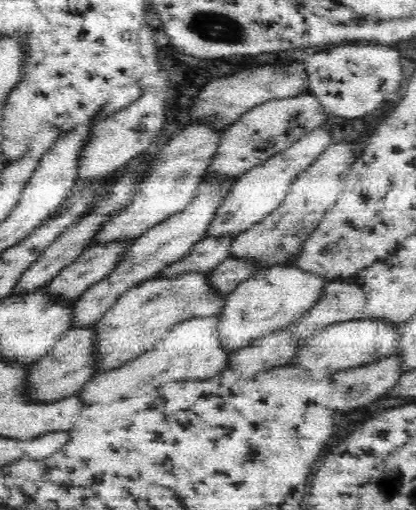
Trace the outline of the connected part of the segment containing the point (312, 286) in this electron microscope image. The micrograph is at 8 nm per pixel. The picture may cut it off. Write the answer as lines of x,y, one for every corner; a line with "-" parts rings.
291,264
269,266
255,272
253,277
238,284
237,289
227,295
223,309
217,315
217,332
223,348
233,353
301,319
319,301
323,287
325,280
321,276

